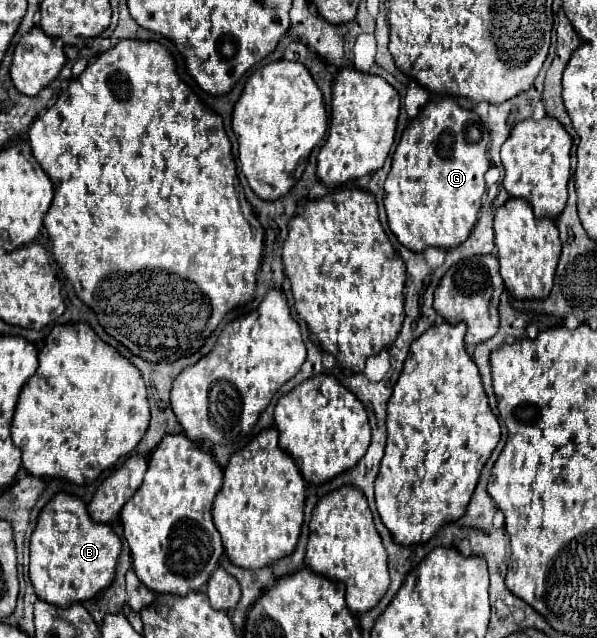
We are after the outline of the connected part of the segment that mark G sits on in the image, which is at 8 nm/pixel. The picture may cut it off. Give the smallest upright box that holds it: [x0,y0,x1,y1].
[383,98,491,252]

